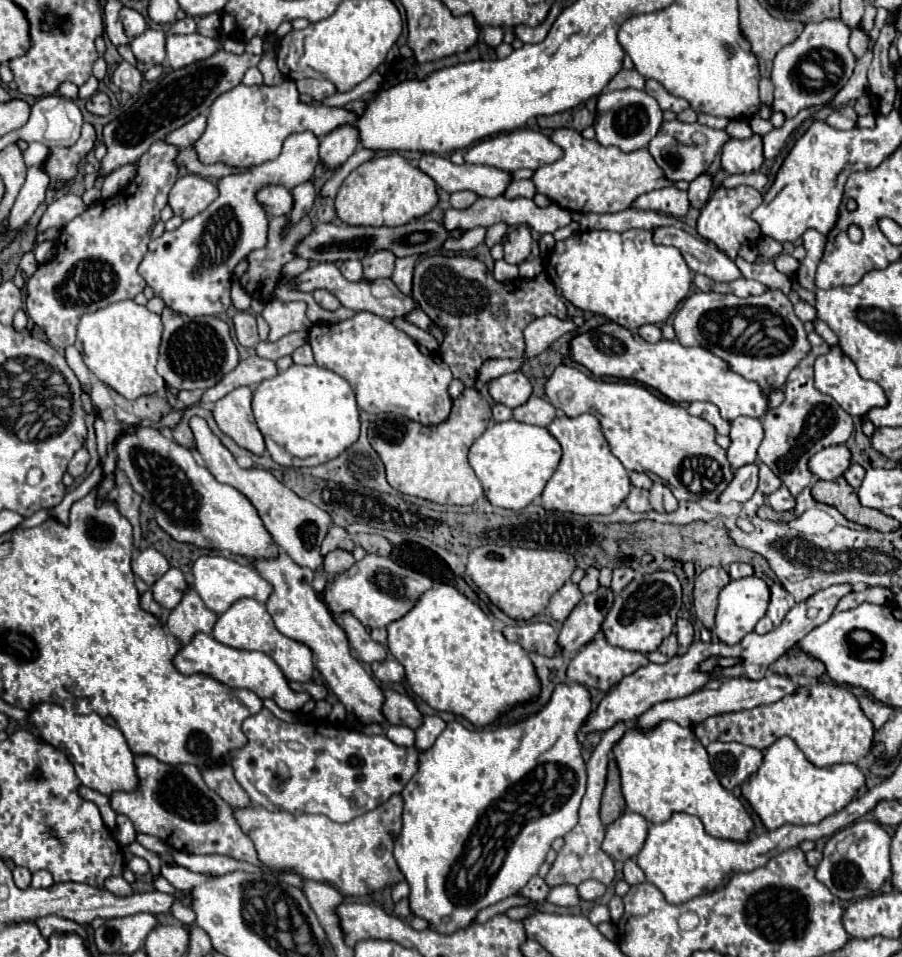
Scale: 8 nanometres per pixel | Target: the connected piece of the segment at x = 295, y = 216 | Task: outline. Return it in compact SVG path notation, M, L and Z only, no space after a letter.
M308 180L304 184L298 184L290 192L292 192L292 198L294 198L294 208L290 212L290 220L296 222L296 220L300 220L300 216L310 212L314 198L316 198L316 190L314 190L314 184Z

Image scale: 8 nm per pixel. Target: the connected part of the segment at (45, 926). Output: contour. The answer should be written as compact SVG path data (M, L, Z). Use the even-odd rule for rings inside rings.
M60 916L38 918L34 924L40 928L40 932L42 932L44 938L48 938L52 932L68 932L68 928L76 928L76 932L80 932L80 936L86 938L86 932L84 932L84 928L82 928L80 924L70 922L70 920L64 920L64 918L60 918Z

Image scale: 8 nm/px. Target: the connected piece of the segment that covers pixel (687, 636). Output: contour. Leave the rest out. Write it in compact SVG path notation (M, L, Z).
M678 618L676 634L678 634L680 646L690 646L692 640L694 640L694 628L692 628L692 624L686 618Z

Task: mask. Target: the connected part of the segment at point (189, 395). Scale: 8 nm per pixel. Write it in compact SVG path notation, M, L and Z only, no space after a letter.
M180 390L178 392L178 400L184 404L184 406L192 406L192 404L200 404L200 398L202 398L202 390Z

